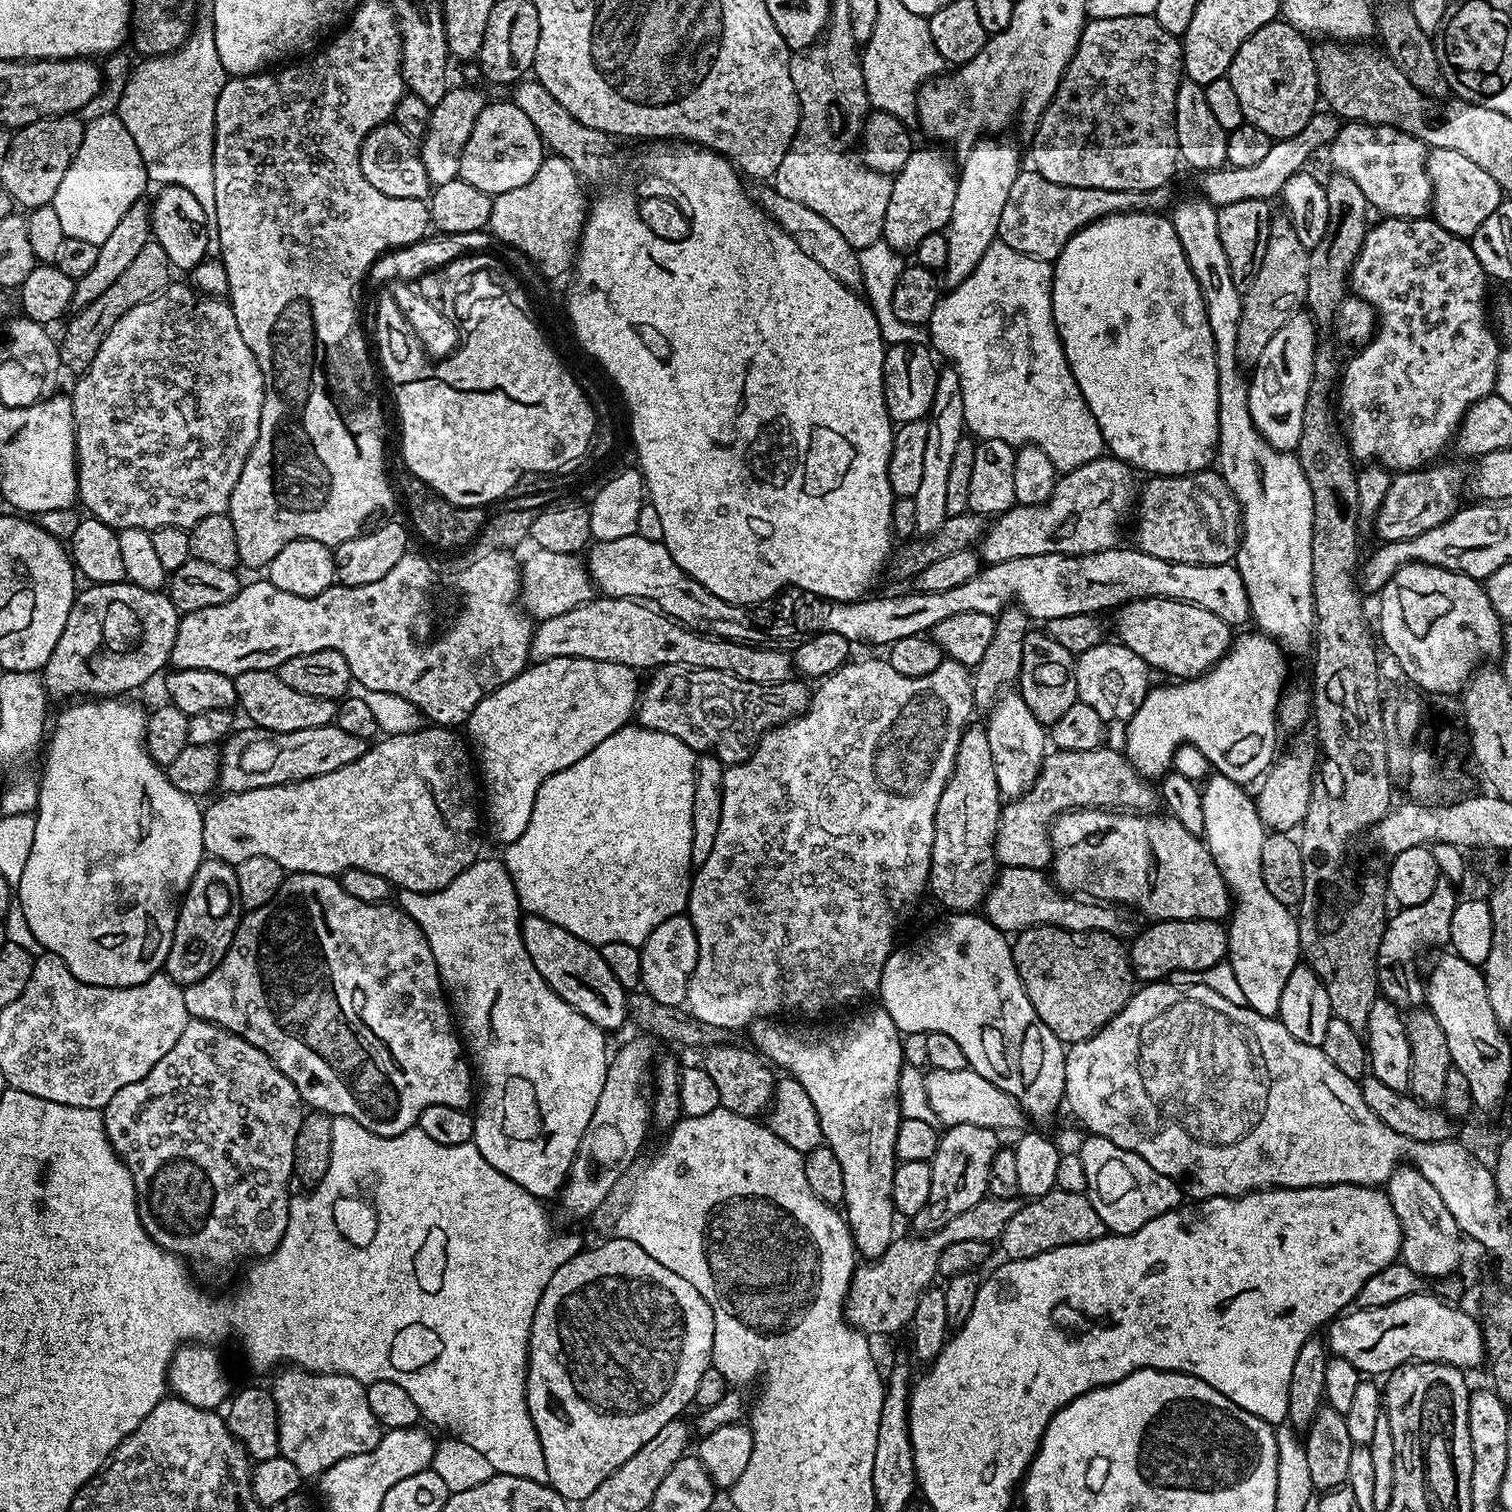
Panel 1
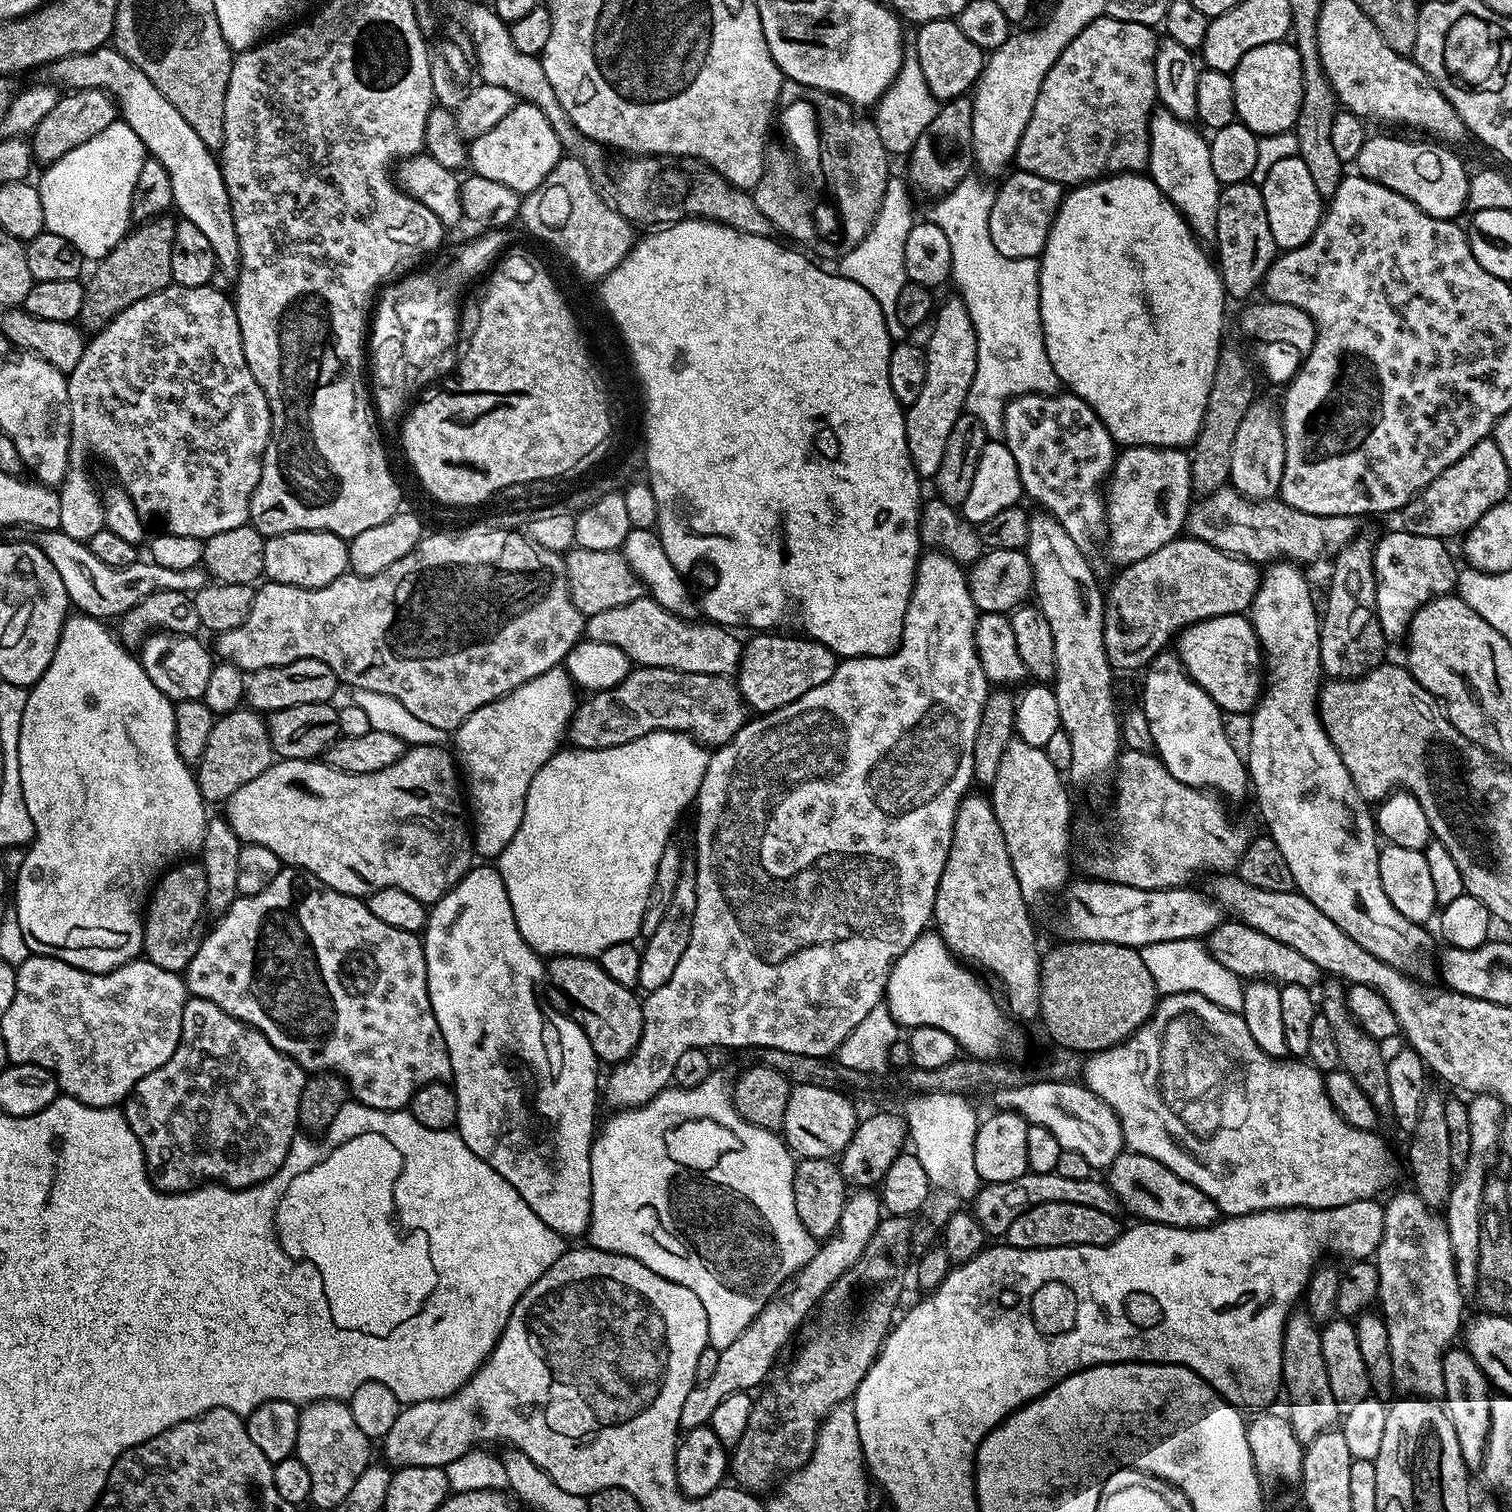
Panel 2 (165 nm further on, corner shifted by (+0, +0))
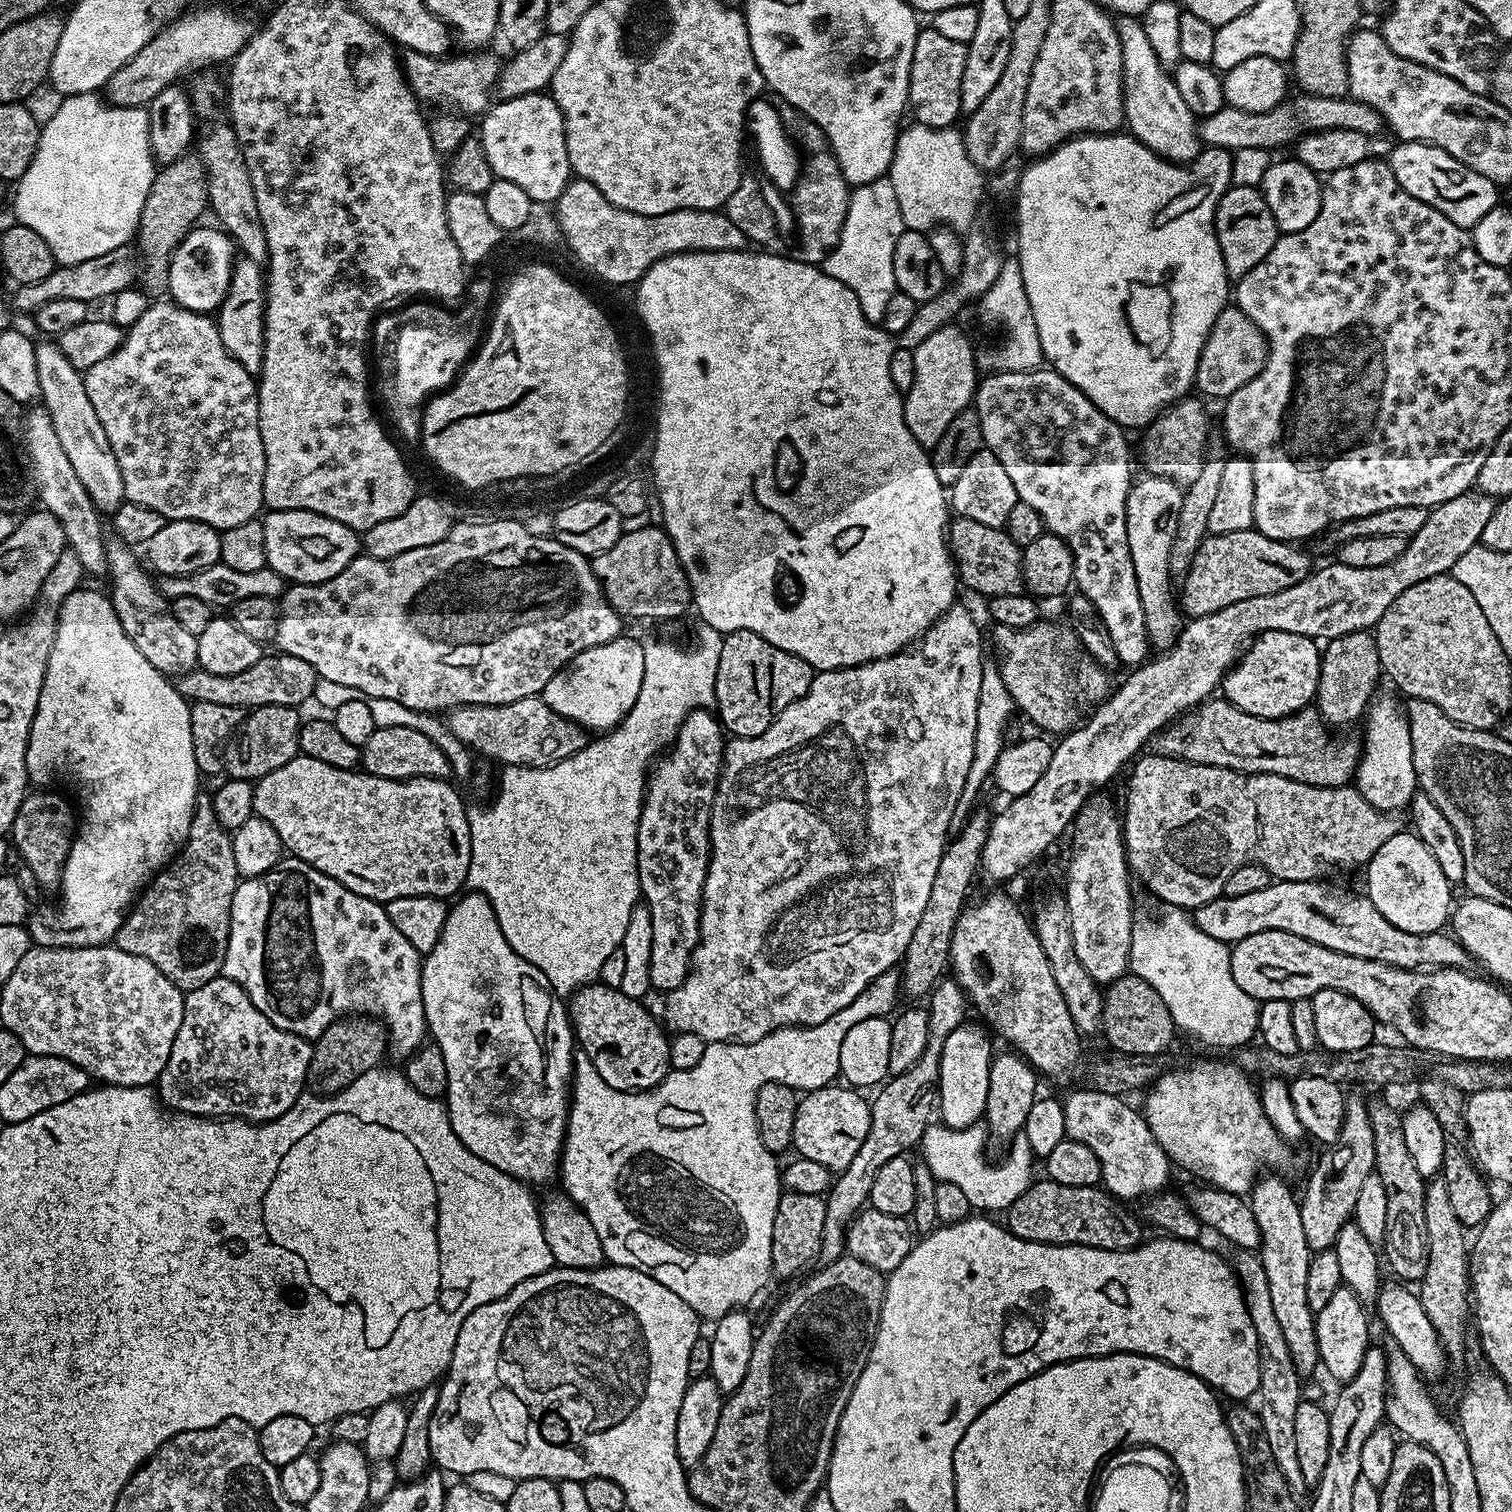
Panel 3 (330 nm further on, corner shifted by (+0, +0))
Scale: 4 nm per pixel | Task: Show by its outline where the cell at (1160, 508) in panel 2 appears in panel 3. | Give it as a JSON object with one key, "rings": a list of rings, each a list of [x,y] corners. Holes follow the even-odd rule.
{"rings":[[[1181,398],[1164,409],[1147,428],[1143,429],[1144,441],[1140,444],[1140,456],[1149,473],[1187,486],[1202,474],[1208,440],[1208,416],[1204,413],[1205,401],[1200,398]]]}

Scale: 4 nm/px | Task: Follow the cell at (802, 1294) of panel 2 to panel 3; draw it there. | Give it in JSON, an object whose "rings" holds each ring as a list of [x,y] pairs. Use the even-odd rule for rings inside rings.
{"rings":[[[944,978],[932,989],[926,1007],[930,1018],[930,1038],[922,1058],[910,1066],[902,1074],[892,1076],[877,1091],[876,1101],[871,1101],[872,1117],[870,1130],[866,1134],[866,1142],[858,1149],[858,1154],[833,1179],[831,1188],[826,1193],[826,1226],[824,1227],[824,1241],[820,1247],[819,1259],[824,1264],[832,1264],[839,1256],[846,1252],[846,1229],[852,1222],[852,1217],[868,1204],[870,1186],[874,1186],[874,1174],[890,1158],[898,1158],[911,1153],[911,1148],[921,1143],[928,1125],[933,1123],[934,1109],[938,1104],[938,1089],[940,1059],[946,1038],[950,1032],[964,1023],[964,1004],[966,1008],[966,993],[961,990],[955,979]]]}

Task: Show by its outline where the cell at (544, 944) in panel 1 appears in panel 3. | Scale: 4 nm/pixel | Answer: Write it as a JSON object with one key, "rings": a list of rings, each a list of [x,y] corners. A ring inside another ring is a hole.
{"rings":[[[593,982],[572,993],[566,1008],[579,1051],[586,1053],[594,1070],[602,1074],[602,1082],[619,1092],[644,1092],[658,1086],[672,1068],[669,1033],[658,1020],[656,1025],[644,1006],[639,1000],[626,998],[619,988]]]}

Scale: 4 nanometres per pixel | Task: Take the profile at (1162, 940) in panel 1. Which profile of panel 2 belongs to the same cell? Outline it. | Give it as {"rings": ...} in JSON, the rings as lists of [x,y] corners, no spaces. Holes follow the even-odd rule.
{"rings":[[[1235,918],[1225,919],[1209,933],[1206,937],[1206,949],[1226,970],[1241,978],[1267,978],[1272,982],[1300,984],[1311,989],[1312,983],[1322,976],[1320,969],[1314,966],[1314,962],[1310,962],[1310,958],[1298,954],[1298,950],[1290,950],[1290,946],[1282,942],[1274,942],[1274,938],[1266,938],[1266,934],[1241,924]]]}

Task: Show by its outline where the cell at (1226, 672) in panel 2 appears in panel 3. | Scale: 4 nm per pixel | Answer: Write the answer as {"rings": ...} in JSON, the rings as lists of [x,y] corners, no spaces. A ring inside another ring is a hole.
{"rings":[[[1282,630],[1264,632],[1247,645],[1248,653],[1241,655],[1232,669],[1224,675],[1222,685],[1223,699],[1228,700],[1238,710],[1246,714],[1254,714],[1258,718],[1270,718],[1277,720],[1283,716],[1289,716],[1295,712],[1301,712],[1315,701],[1318,690],[1320,674],[1320,658],[1322,648],[1311,636],[1302,634],[1290,634]]]}

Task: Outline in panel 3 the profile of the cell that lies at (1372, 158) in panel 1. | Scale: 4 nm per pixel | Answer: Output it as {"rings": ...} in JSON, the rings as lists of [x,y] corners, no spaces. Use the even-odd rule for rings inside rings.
{"rings":[[[1413,140],[1403,141],[1395,146],[1397,148],[1392,153],[1387,153],[1386,159],[1392,167],[1398,186],[1402,186],[1406,194],[1418,198],[1418,202],[1426,202],[1426,206],[1450,218],[1450,222],[1454,222],[1460,228],[1471,230],[1478,218],[1490,214],[1490,210],[1497,207],[1496,183],[1478,174],[1478,170],[1470,170],[1470,166],[1458,162],[1458,158],[1446,154],[1446,150]]]}

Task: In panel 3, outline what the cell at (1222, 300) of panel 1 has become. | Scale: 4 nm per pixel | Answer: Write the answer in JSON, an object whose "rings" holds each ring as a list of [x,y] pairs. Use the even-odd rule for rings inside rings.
{"rings":[[[1120,16],[1115,21],[1118,42],[1122,42],[1122,74],[1124,75],[1124,124],[1127,131],[1135,136],[1150,150],[1173,162],[1187,162],[1200,155],[1202,141],[1198,131],[1197,117],[1193,116],[1190,106],[1178,94],[1178,86],[1172,80],[1169,69],[1158,62],[1158,54],[1154,54],[1150,42],[1146,39],[1143,23],[1135,16]]]}

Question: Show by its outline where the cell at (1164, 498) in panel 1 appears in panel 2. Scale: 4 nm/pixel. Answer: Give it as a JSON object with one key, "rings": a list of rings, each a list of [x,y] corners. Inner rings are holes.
{"rings":[[[1231,486],[1201,495],[1199,499],[1188,510],[1187,535],[1210,542],[1210,546],[1218,546],[1218,550],[1242,560],[1251,560],[1257,566],[1280,561],[1305,566],[1323,556],[1335,558],[1361,531],[1361,521],[1355,516],[1306,514],[1294,510],[1279,498],[1247,500]]]}

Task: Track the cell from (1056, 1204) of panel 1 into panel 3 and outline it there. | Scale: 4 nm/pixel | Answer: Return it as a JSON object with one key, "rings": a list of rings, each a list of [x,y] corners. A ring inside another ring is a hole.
{"rings":[[[1041,1178],[1006,1209],[1006,1227],[1018,1238],[1039,1244],[1077,1244],[1125,1252],[1141,1243],[1142,1224],[1124,1208],[1127,1207],[1103,1187],[1062,1186],[1062,1182]]]}

